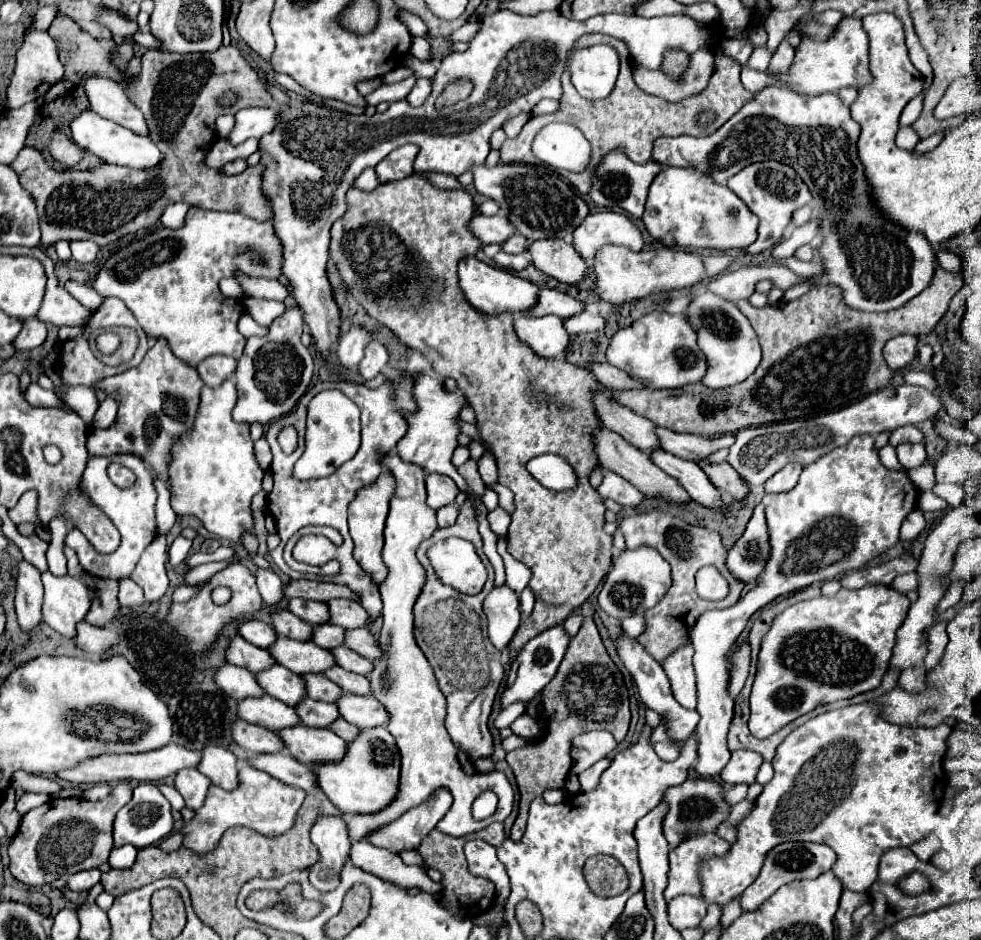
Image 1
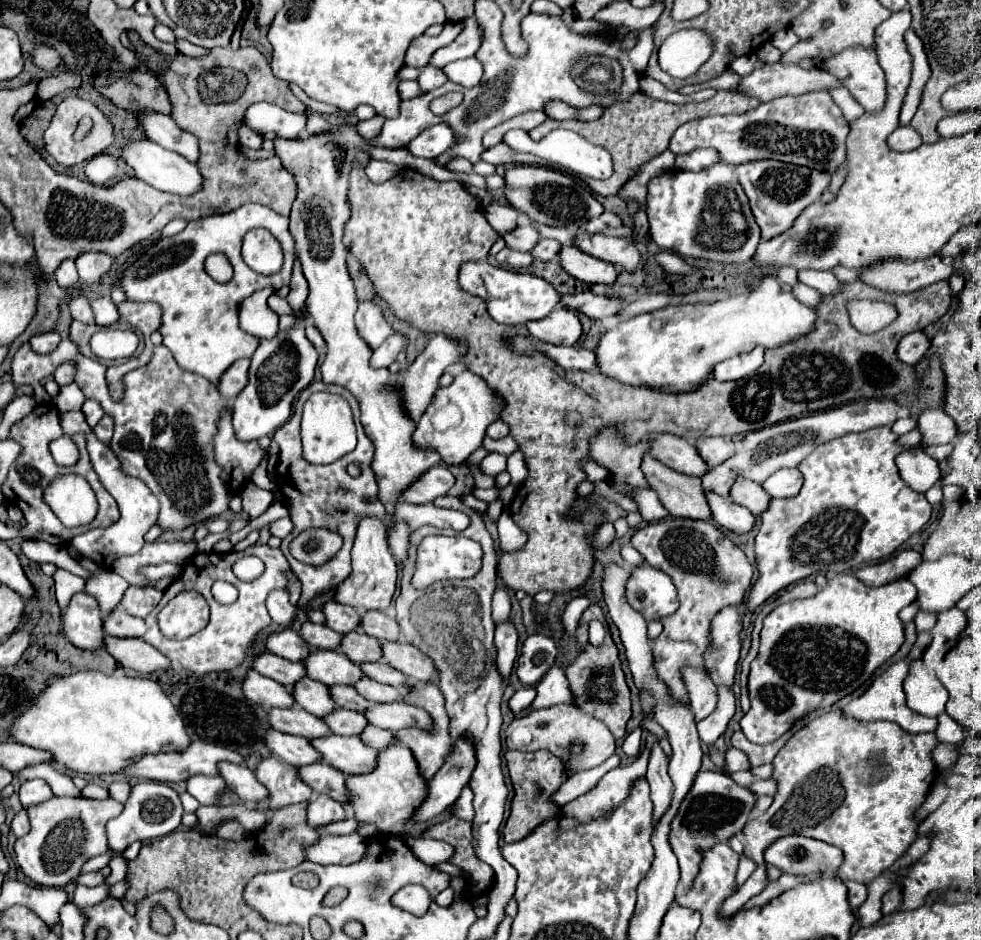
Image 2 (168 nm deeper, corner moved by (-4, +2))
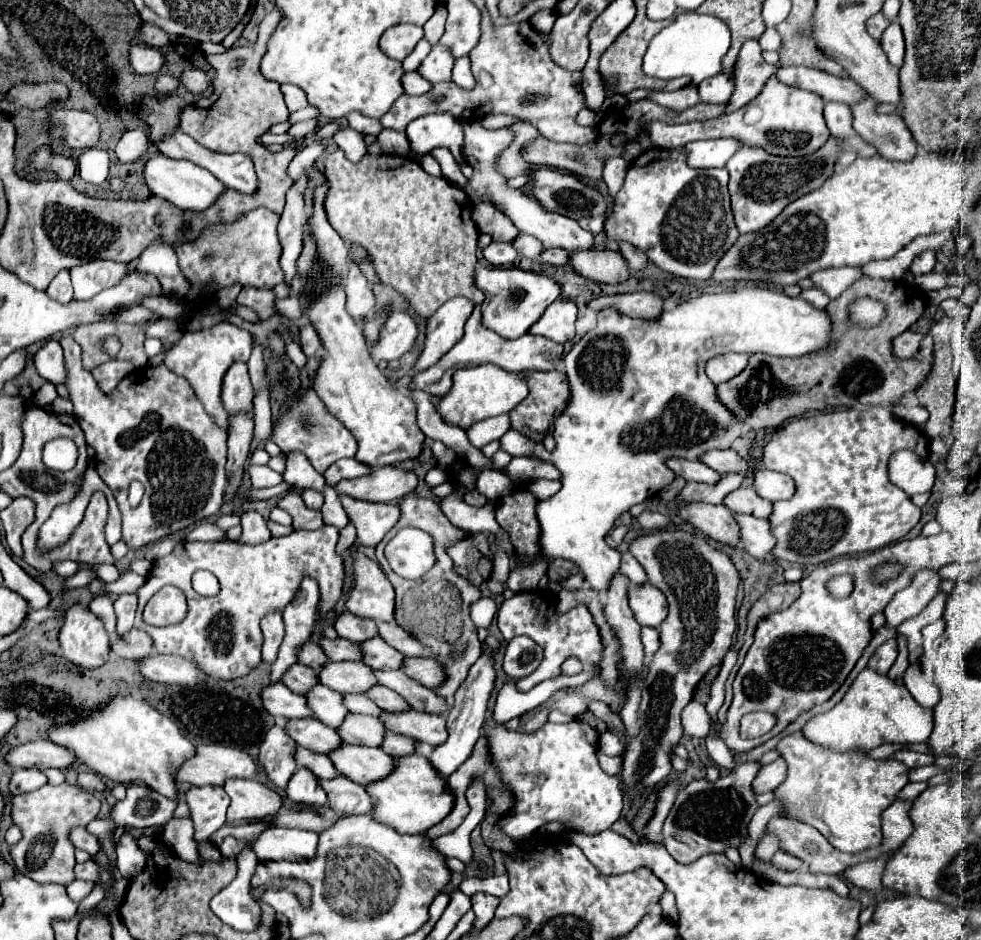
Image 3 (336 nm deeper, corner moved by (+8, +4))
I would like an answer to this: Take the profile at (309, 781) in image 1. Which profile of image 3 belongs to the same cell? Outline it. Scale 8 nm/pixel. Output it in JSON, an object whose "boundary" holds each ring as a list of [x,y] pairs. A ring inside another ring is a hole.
{"boundary":[[[340,775],[330,781],[320,781],[328,795],[328,805],[336,815],[360,815],[372,813],[374,799],[366,793],[366,789],[348,777]]]}

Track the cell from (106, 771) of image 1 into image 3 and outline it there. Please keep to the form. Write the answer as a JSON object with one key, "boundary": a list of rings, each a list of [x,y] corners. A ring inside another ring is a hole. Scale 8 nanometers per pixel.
{"boundary":[[[200,745],[198,753],[180,767],[176,779],[192,785],[222,787],[226,779],[254,779],[258,763],[242,749],[228,745]]]}

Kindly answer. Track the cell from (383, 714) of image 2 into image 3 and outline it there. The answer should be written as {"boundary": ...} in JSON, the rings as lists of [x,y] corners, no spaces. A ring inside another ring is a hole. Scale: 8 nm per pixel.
{"boundary":[[[406,711],[404,715],[382,715],[384,725],[392,733],[400,733],[406,737],[412,737],[420,743],[428,743],[432,747],[438,747],[448,739],[446,733],[446,717],[444,715],[430,715],[430,713],[418,713],[418,711]]]}

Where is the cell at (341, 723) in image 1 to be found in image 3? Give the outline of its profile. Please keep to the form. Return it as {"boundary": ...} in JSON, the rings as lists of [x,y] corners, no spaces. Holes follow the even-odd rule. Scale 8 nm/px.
{"boundary":[[[386,733],[386,739],[382,743],[382,749],[388,751],[388,755],[400,759],[406,755],[412,755],[416,751],[416,741],[398,733]]]}

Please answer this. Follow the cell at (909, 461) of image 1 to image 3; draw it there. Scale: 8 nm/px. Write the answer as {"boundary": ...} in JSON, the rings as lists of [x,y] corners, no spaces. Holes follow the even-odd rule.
{"boundary":[[[896,451],[890,457],[888,473],[890,481],[910,497],[930,491],[936,477],[934,465],[928,459],[918,457],[914,451]]]}

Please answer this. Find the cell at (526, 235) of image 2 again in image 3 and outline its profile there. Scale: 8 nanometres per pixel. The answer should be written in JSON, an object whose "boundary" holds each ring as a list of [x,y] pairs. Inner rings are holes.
{"boundary":[[[520,233],[512,245],[522,257],[528,257],[528,259],[538,259],[538,255],[544,251],[544,245],[538,239],[524,233]]]}

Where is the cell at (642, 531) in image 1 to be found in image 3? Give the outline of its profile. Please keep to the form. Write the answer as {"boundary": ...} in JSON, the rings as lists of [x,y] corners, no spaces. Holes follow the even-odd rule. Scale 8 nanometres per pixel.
{"boundary":[[[660,529],[650,535],[644,535],[630,545],[630,553],[644,567],[648,581],[666,595],[668,609],[670,609],[666,621],[660,627],[662,645],[656,651],[654,659],[650,661],[648,675],[640,687],[640,691],[642,691],[642,701],[640,701],[640,709],[638,709],[640,733],[636,737],[626,739],[622,793],[626,799],[634,801],[636,797],[642,795],[644,789],[664,783],[670,777],[670,773],[674,771],[670,759],[674,755],[674,747],[678,745],[678,741],[684,735],[684,729],[680,723],[680,713],[692,701],[694,689],[700,683],[700,679],[706,675],[708,667],[712,667],[712,663],[720,663],[732,645],[732,633],[736,629],[734,607],[736,607],[736,591],[738,591],[740,577],[728,555],[710,547],[702,537],[696,537],[694,533],[686,533],[680,529]]]}

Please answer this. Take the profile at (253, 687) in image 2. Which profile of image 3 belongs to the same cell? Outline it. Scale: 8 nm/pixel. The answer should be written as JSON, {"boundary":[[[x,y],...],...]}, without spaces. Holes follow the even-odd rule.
{"boundary":[[[284,683],[268,685],[262,691],[262,699],[266,711],[274,717],[286,717],[286,719],[314,717],[314,711],[308,707],[306,697],[292,693]]]}

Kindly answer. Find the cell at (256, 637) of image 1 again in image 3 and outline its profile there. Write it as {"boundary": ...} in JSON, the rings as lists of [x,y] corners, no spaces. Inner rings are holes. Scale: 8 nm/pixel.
{"boundary":[[[308,641],[304,647],[300,647],[300,663],[308,665],[312,669],[320,669],[328,663],[328,657],[320,645]]]}

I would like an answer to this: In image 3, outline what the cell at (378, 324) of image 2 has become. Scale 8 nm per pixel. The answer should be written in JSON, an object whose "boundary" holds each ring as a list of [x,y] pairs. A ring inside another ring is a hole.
{"boundary":[[[350,261],[350,271],[346,275],[346,297],[348,297],[346,303],[348,313],[358,323],[362,323],[362,319],[366,319],[366,313],[370,313],[374,307],[374,293],[368,287],[368,281],[362,275],[356,261]]]}

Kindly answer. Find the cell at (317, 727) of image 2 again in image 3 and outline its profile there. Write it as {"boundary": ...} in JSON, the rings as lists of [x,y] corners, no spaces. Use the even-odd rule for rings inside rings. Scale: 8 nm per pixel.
{"boundary":[[[290,719],[288,733],[292,735],[292,739],[296,739],[296,743],[300,747],[306,747],[306,749],[310,749],[314,753],[322,753],[322,755],[328,755],[342,745],[340,735],[318,719],[302,719],[302,721]]]}

